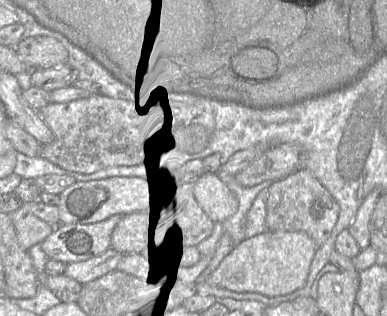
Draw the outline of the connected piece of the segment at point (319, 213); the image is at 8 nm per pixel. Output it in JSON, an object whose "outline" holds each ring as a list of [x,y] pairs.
{"outline":[[[302,168],[283,179],[274,181],[267,190],[266,226],[268,231],[304,232],[312,238],[316,249],[325,243],[336,225],[340,207],[329,191],[308,169]]]}

